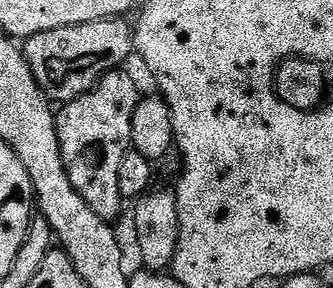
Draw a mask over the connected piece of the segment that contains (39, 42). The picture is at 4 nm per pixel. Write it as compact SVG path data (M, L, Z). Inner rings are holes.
M116 17L89 21L81 25L69 25L61 29L53 29L45 33L30 35L22 44L23 56L29 61L29 69L33 69L33 77L44 95L55 105L66 105L77 97L89 93L110 71L118 71L124 66L130 55L135 51L135 32L126 18Z

